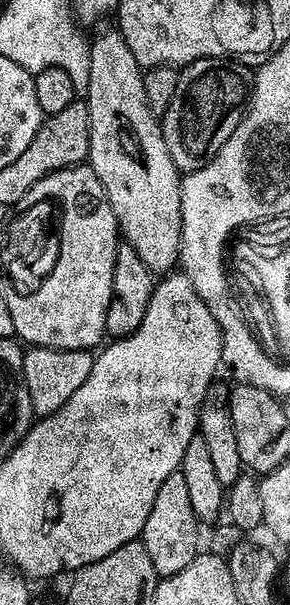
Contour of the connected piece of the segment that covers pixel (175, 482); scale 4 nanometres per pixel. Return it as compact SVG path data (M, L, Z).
M180 470L171 474L163 486L159 486L159 494L155 494L155 503L151 505L151 514L147 514L147 522L139 537L141 544L147 546L147 554L151 558L151 566L155 566L158 577L177 576L179 570L186 568L199 554L197 548L197 527L199 521L195 510L191 510L191 497L187 491L187 482Z

